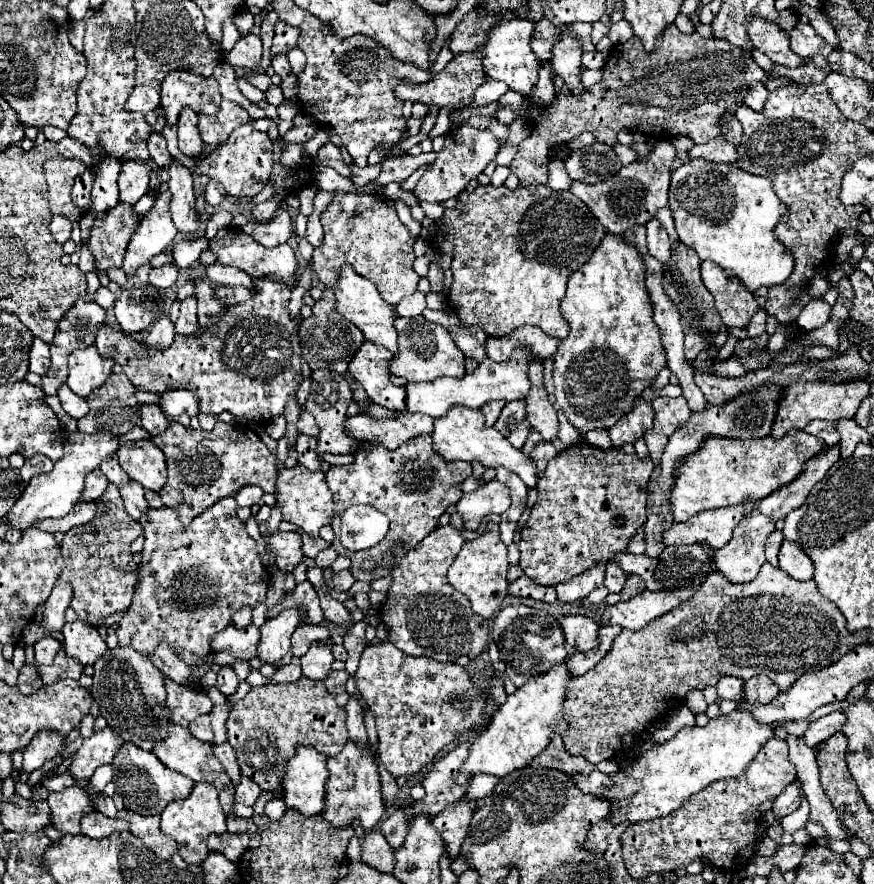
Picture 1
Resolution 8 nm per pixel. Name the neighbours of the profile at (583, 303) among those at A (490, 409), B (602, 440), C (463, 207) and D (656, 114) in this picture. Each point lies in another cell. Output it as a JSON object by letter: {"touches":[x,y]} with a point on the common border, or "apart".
{"A":"apart","B":{"touches":[595,429]},"C":{"touches":[566,287]},"D":"apart"}

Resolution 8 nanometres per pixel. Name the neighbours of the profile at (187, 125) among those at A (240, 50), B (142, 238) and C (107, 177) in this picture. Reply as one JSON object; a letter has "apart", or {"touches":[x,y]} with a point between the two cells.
{"A":"apart","B":"apart","C":"apart"}

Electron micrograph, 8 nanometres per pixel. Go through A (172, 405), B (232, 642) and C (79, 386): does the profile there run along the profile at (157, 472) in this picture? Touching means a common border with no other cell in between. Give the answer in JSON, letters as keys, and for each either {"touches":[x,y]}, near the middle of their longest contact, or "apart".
{"A":"apart","B":"apart","C":"apart"}

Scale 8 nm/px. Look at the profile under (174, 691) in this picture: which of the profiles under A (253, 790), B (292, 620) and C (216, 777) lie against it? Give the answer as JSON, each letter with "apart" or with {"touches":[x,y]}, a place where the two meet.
{"A":"apart","B":"apart","C":{"touches":[179,725]}}

